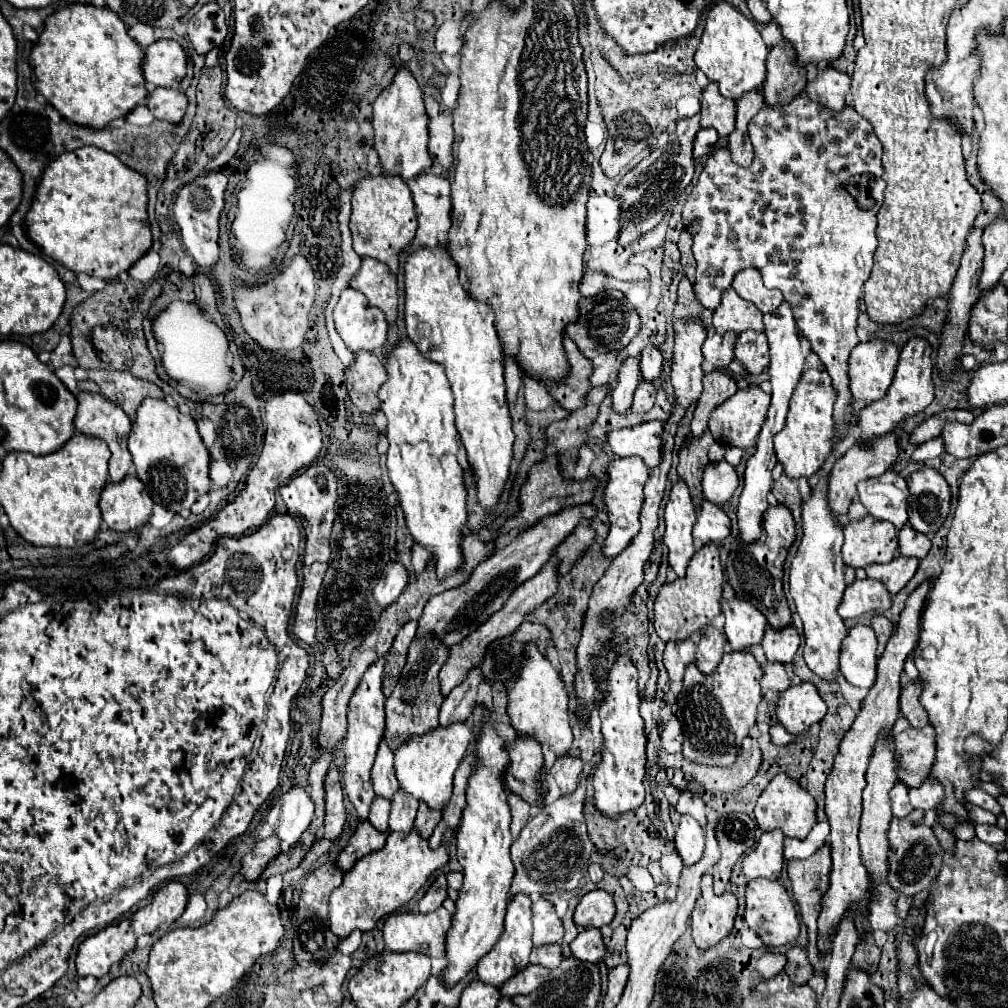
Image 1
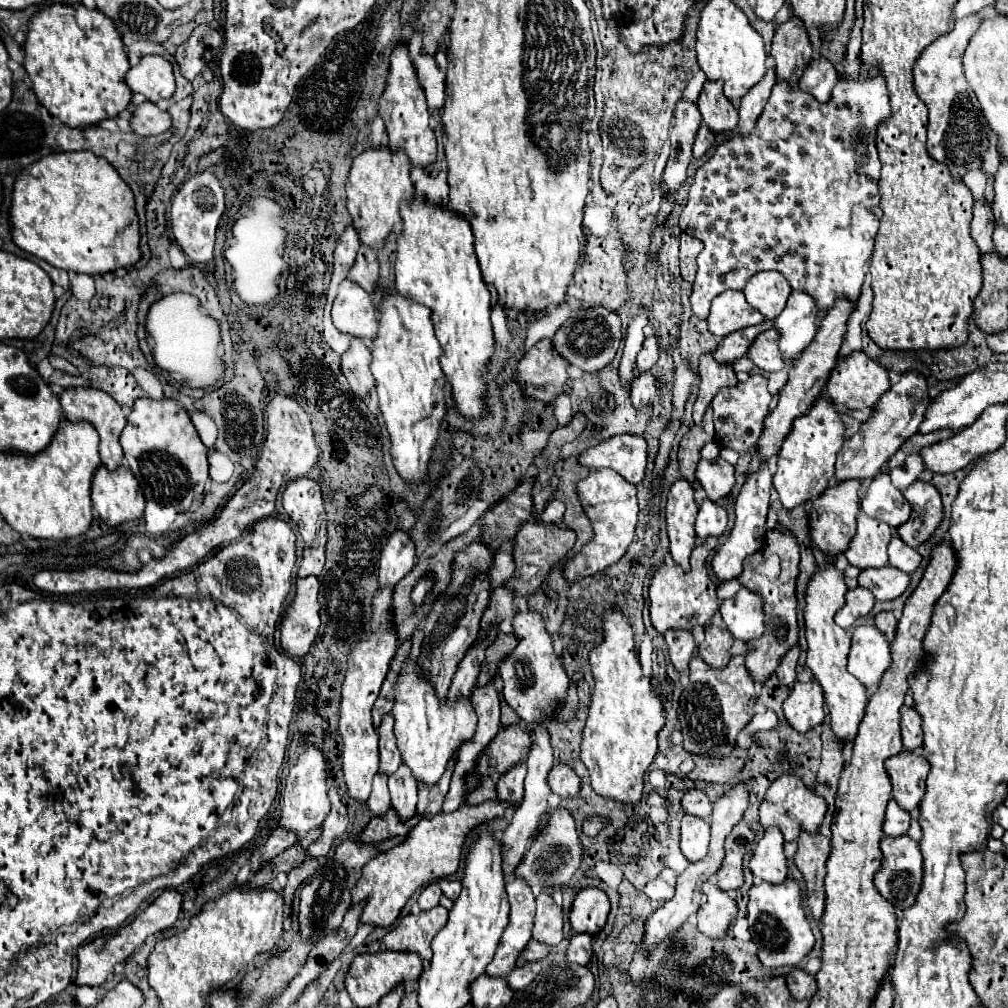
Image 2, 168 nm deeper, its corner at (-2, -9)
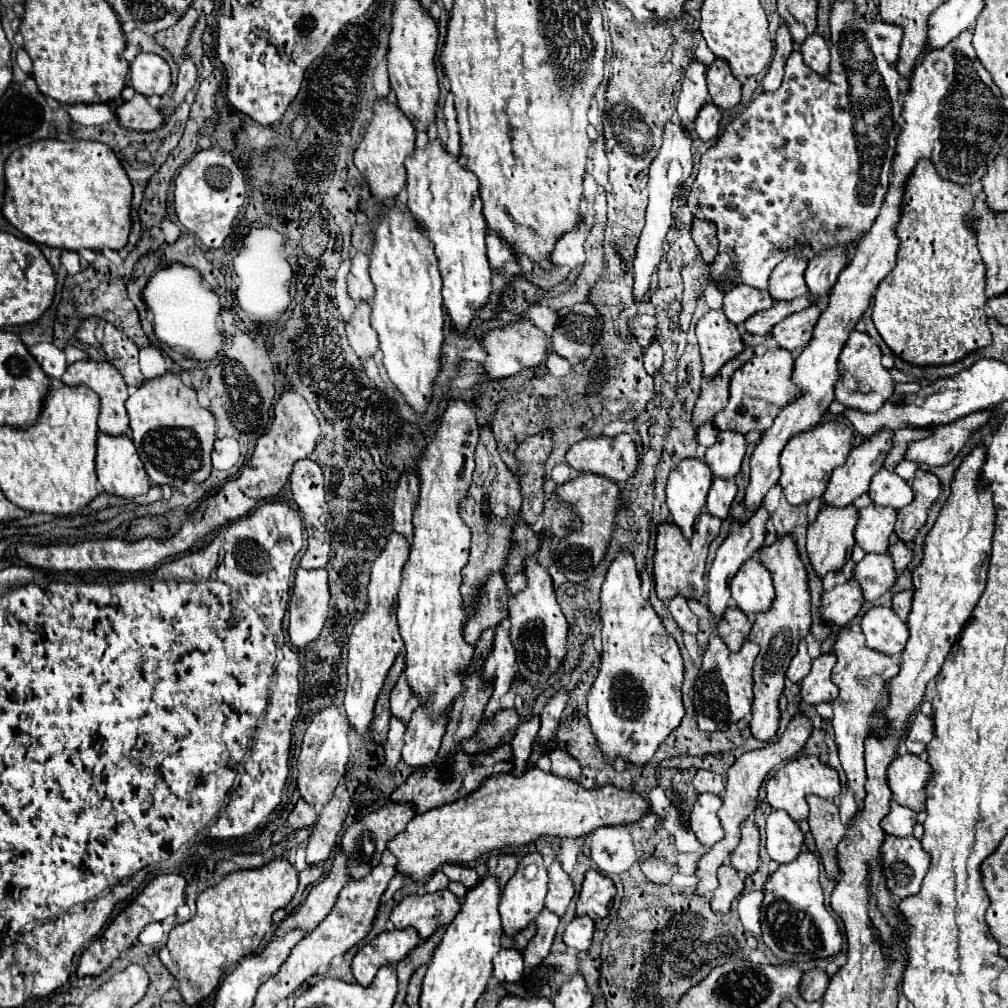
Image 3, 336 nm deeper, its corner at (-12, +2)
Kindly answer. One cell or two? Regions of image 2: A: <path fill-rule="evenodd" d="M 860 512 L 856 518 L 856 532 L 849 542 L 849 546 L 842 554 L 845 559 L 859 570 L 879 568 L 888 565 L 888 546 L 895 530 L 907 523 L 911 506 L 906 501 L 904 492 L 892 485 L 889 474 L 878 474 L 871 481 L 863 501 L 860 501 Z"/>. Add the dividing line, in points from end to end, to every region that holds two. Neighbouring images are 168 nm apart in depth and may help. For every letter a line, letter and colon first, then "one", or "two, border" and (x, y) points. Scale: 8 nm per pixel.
A: two, border (861, 511), (884, 521), (893, 532)

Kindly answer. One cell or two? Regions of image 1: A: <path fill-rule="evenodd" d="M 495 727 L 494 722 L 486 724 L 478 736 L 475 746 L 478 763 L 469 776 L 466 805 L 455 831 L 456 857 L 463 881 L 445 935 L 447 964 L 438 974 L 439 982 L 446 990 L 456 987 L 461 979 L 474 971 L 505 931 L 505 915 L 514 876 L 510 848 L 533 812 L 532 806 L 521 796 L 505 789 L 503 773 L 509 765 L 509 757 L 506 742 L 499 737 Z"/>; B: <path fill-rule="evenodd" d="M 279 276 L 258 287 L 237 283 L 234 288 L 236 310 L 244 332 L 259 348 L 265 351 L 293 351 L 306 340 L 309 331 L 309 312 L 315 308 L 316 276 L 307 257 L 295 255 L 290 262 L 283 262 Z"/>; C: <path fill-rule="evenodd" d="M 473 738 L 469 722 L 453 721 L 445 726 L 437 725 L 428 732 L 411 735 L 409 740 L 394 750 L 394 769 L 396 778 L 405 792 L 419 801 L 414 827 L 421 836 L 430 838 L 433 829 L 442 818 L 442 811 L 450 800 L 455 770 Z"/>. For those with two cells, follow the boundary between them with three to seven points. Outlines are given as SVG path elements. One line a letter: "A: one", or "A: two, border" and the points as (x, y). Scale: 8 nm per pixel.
A: two, border (508, 791), (505, 796), (505, 803), (509, 808), (509, 831), (513, 839)
B: one
C: two, border (419, 801), (423, 800), (434, 809), (438, 808), (441, 811)

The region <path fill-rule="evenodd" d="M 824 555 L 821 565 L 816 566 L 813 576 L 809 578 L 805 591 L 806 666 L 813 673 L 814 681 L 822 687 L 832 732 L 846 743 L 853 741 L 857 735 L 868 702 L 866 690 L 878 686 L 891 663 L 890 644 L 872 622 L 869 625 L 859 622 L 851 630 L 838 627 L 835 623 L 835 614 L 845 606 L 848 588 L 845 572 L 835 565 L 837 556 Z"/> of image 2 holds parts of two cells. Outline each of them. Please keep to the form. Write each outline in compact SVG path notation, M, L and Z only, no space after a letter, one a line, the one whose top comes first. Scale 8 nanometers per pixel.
M824 553L821 565L816 566L813 576L805 591L805 637L807 637L807 667L813 673L814 681L821 685L827 715L831 718L832 732L842 742L853 741L861 724L861 719L866 708L868 697L866 687L851 675L847 670L850 643L852 641L851 630L838 627L835 623L835 614L845 606L845 595L848 588L845 583L845 572L837 565L837 556L830 556Z
M859 622L851 629L847 670L868 690L878 686L891 663L891 654L883 633L872 622L869 625L862 623L865 622Z

